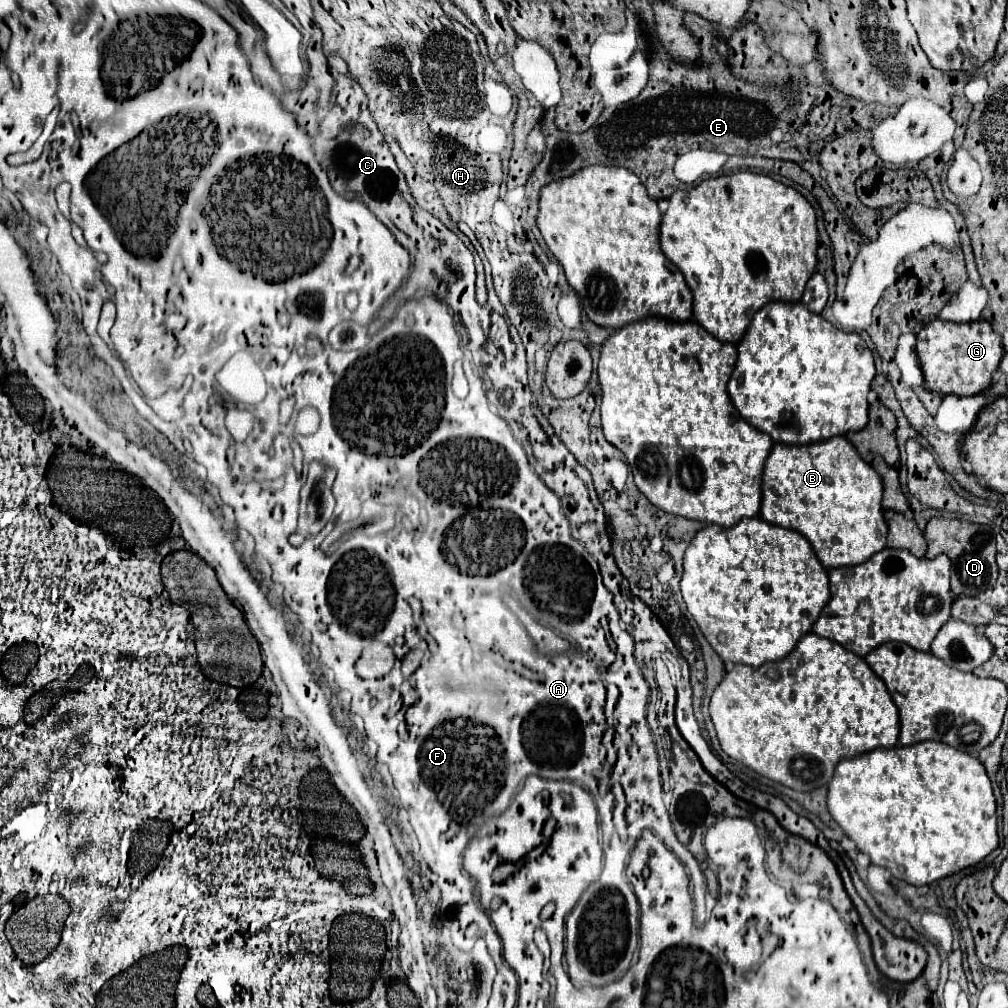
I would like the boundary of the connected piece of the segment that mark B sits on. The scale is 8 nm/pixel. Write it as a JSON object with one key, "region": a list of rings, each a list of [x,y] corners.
{"region":[[[833,437],[811,445],[781,445],[777,443],[767,457],[763,471],[763,501],[761,519],[767,523],[793,529],[809,539],[815,555],[827,569],[849,567],[865,563],[871,555],[881,551],[887,543],[887,523],[883,519],[883,483],[881,475],[865,463],[857,449],[845,437]]]}

